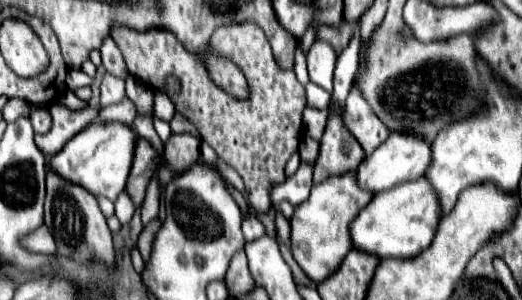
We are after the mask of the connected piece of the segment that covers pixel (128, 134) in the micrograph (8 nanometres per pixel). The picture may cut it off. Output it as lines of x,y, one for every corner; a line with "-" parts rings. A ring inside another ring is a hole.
91,122
75,138
71,138
61,152
49,156
49,170
71,184
85,188
93,196
105,196
115,202
117,196
125,190
127,174
131,170
133,148
135,132
129,126

